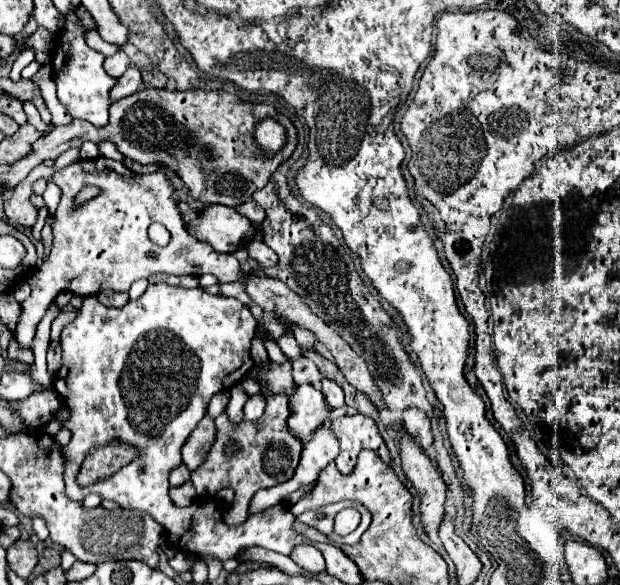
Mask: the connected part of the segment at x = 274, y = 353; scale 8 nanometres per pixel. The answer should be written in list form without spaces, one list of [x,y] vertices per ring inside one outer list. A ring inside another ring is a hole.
[[[266,340],[266,350],[268,350],[268,356],[272,362],[276,364],[284,364],[284,362],[290,362],[290,358],[286,354],[282,354],[280,346],[274,342],[274,340]]]

